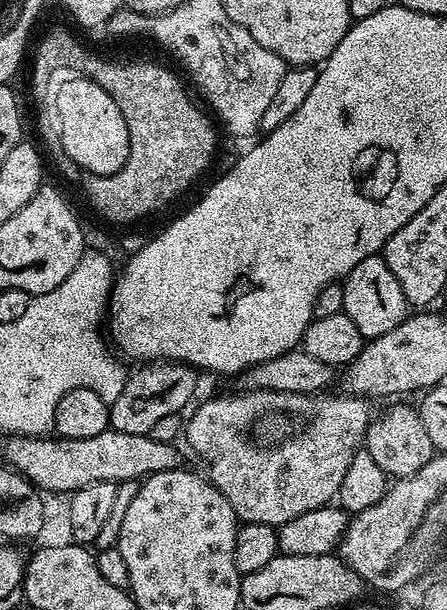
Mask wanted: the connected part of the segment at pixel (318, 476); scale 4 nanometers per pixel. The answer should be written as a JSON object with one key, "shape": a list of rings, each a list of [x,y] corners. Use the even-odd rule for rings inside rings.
{"shape":[[[243,390],[242,395],[210,399],[198,408],[184,427],[184,439],[206,462],[205,474],[232,505],[243,524],[267,523],[271,529],[292,521],[312,509],[327,506],[337,496],[348,473],[353,455],[363,446],[366,429],[372,422],[365,398],[356,395]]]}

